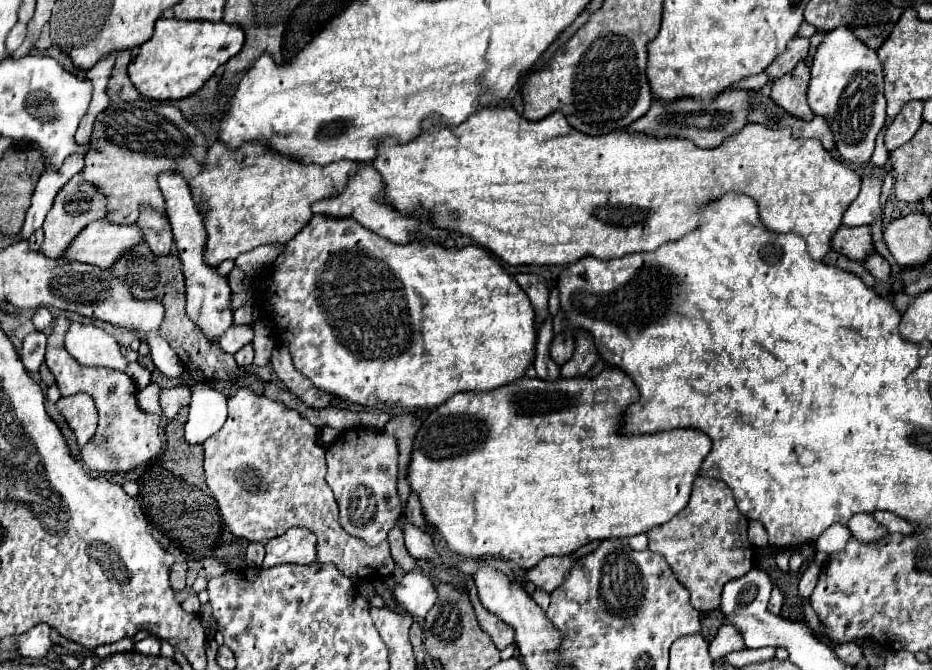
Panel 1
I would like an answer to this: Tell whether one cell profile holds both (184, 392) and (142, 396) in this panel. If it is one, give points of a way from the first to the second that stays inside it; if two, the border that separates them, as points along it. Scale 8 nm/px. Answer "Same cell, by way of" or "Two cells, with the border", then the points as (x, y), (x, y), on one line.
Two cells, with the border (161, 390), (159, 394), (159, 404), (160, 407), (162, 407), (162, 411), (164, 411), (164, 417), (166, 417), (166, 419)

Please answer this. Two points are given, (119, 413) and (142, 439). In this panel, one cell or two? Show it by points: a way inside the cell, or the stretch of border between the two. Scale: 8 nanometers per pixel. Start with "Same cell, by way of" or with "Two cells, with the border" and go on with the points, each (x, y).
Same cell, by way of (143, 436)

